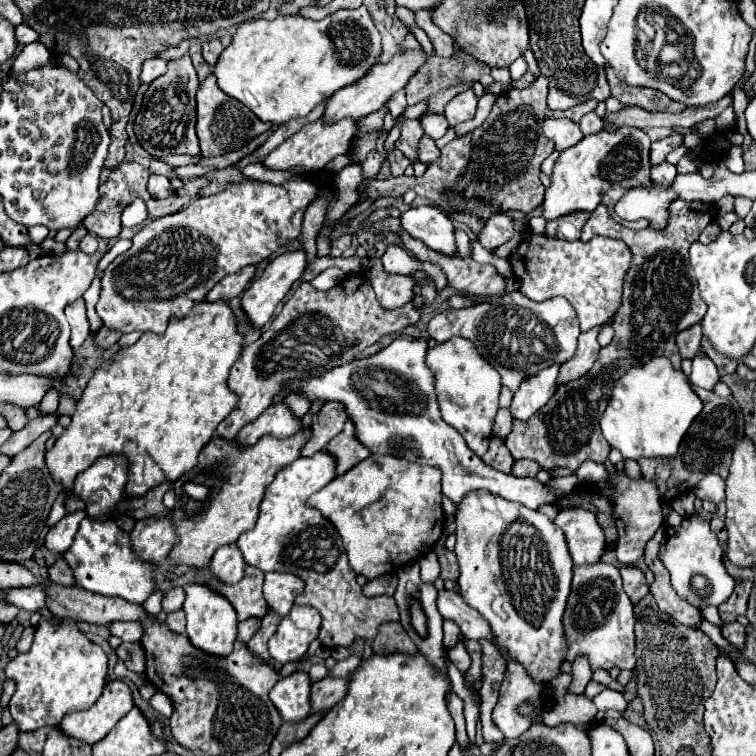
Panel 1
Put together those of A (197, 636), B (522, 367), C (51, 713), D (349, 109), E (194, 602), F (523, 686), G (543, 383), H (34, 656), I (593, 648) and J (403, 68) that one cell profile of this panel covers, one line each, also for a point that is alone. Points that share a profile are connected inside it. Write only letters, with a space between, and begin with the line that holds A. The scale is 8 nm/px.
A E
B
C H
D J
F
G
I

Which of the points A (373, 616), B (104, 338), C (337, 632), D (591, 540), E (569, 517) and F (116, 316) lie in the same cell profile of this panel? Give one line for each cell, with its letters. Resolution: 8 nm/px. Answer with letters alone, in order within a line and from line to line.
A C
B
D E
F

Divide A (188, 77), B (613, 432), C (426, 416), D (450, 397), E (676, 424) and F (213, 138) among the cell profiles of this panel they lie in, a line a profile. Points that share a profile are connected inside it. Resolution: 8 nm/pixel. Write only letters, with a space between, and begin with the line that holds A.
A
B E
C
D
F

